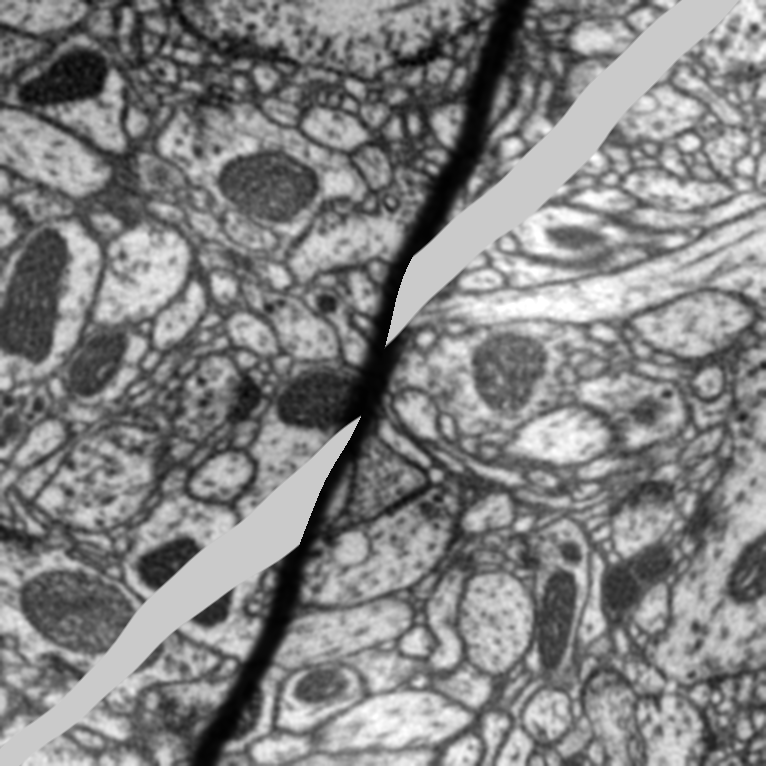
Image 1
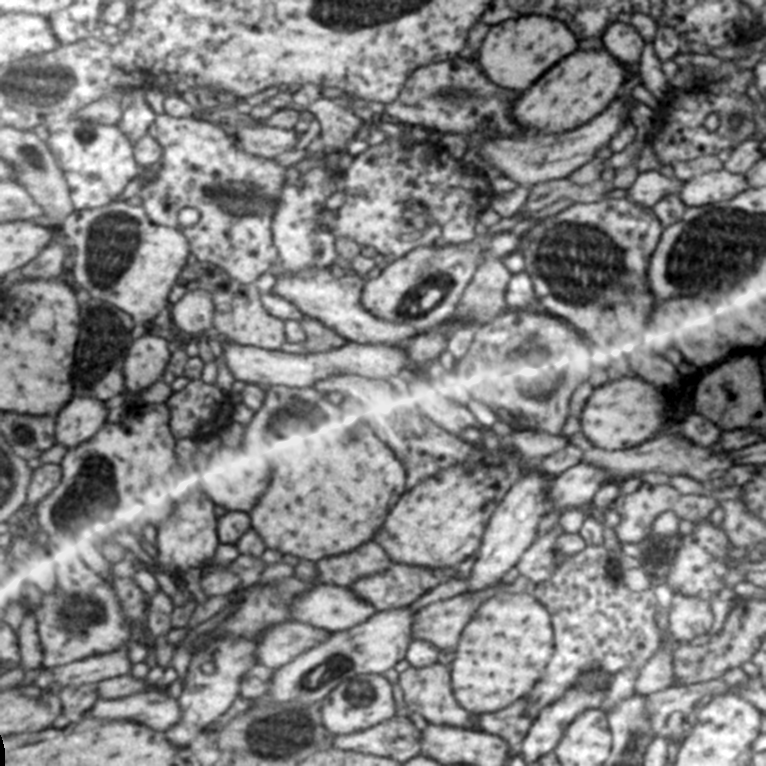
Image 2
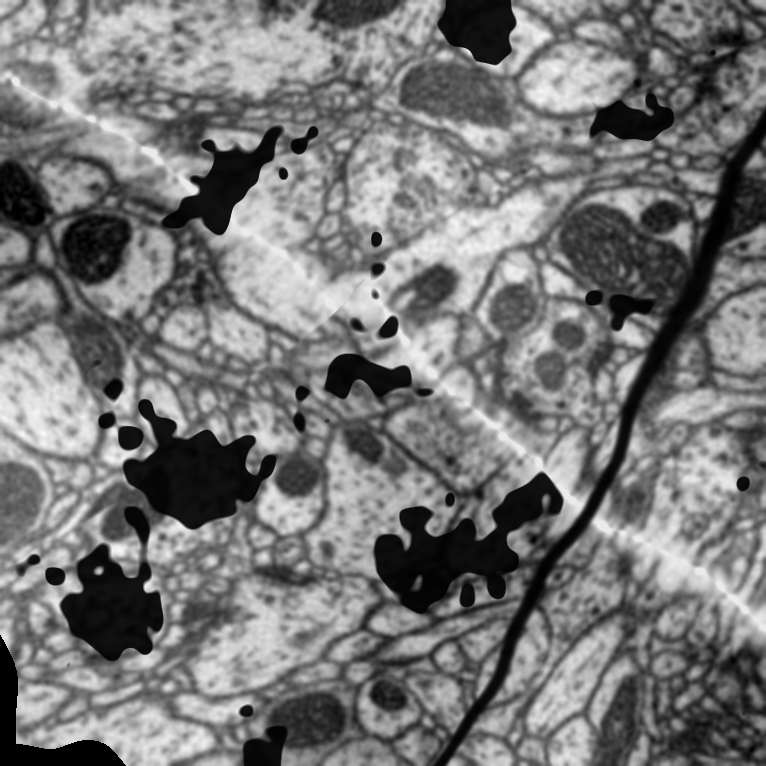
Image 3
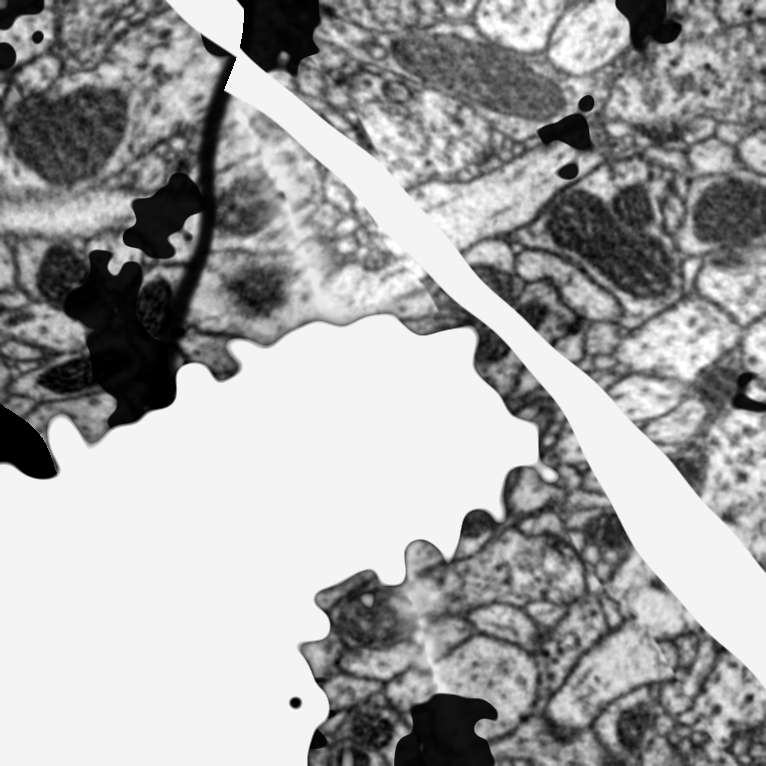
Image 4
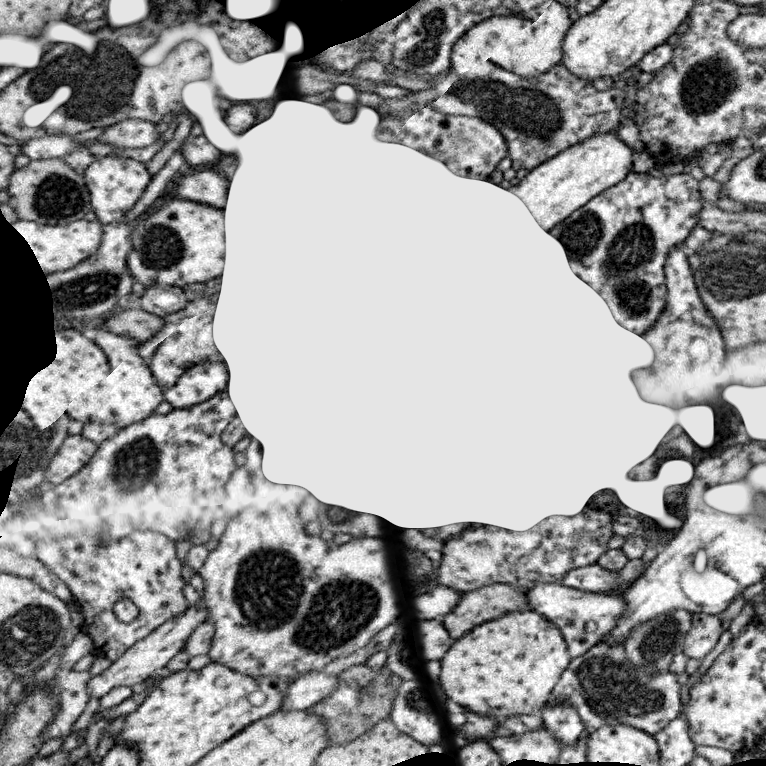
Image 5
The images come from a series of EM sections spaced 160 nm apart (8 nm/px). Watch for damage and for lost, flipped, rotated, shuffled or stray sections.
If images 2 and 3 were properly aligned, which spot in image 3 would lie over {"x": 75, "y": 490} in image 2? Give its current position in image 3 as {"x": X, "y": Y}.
{"x": 131, "y": 501}

